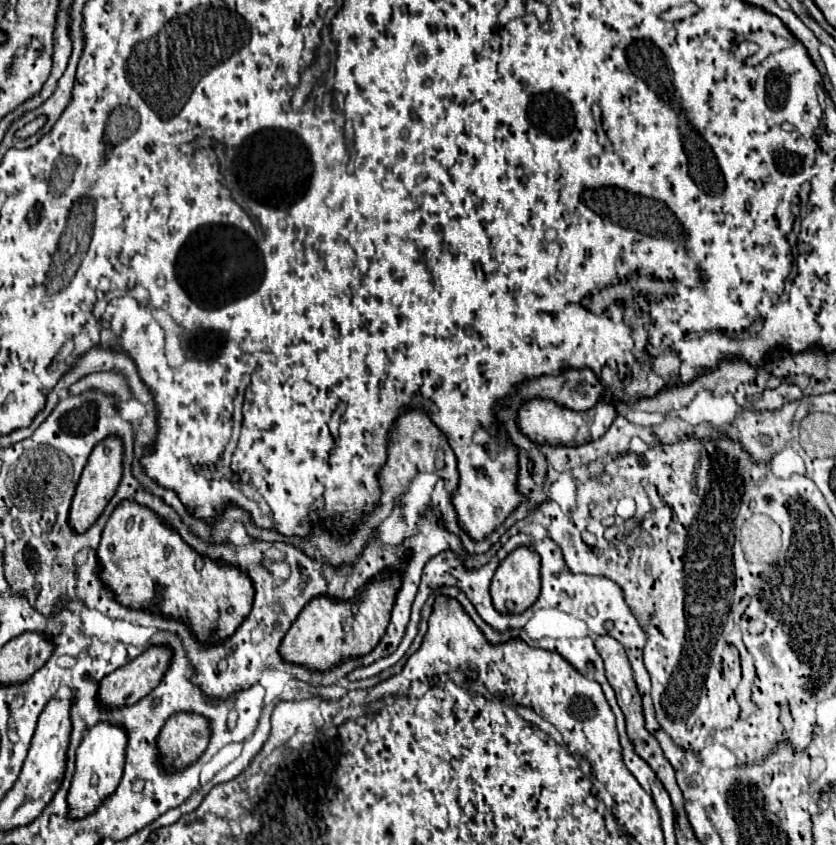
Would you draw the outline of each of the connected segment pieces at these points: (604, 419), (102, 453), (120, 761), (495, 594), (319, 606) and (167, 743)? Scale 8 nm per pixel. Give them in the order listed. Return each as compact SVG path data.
M532 399L524 403L524 407L518 411L518 421L524 433L538 443L550 443L550 445L582 445L586 441L598 439L606 433L606 429L610 427L615 417L616 409L611 404L609 407L592 407L581 413L560 409L548 399Z
M108 437L100 445L96 445L78 481L72 507L68 513L68 525L74 533L86 533L96 523L96 519L102 515L108 501L114 497L120 485L120 477L122 477L122 443L116 437Z
M98 723L86 733L76 751L76 771L66 797L68 817L72 821L92 815L116 791L124 769L124 749L126 749L126 733L120 727Z
M528 547L510 553L492 579L492 603L498 613L524 613L540 597L540 557Z
M380 575L350 601L332 601L330 597L312 599L284 635L278 649L280 657L286 663L324 673L352 657L362 657L370 653L386 631L398 587L398 575Z
M194 713L172 715L158 735L160 763L166 771L180 771L196 763L206 745L210 729L208 721Z

